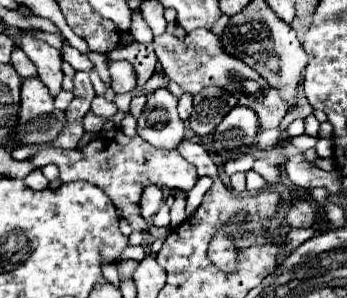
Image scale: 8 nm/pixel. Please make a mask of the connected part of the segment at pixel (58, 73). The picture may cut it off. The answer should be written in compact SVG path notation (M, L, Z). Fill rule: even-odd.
M28 32L20 36L18 46L36 64L38 78L44 82L44 86L50 90L50 94L56 96L62 90L62 78L64 78L60 50L32 38Z

